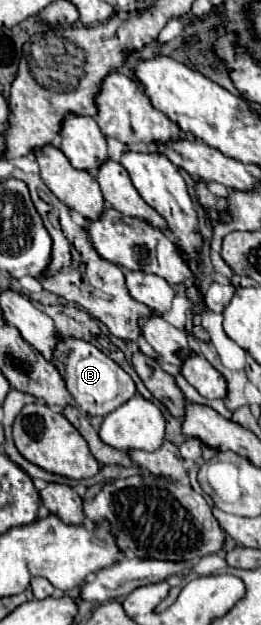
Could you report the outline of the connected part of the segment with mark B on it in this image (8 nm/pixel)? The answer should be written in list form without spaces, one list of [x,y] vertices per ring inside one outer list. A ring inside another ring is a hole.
[[[56,332],[56,338],[58,338],[58,344],[54,346],[54,350],[66,352],[64,358],[56,360],[56,368],[62,376],[62,380],[66,382],[66,388],[72,394],[76,406],[82,408],[86,414],[104,416],[104,414],[116,410],[116,406],[122,406],[124,402],[128,402],[128,398],[132,398],[136,394],[134,380],[114,360],[110,360],[106,354],[102,354],[94,344],[72,338],[72,336],[62,336],[60,332]]]

